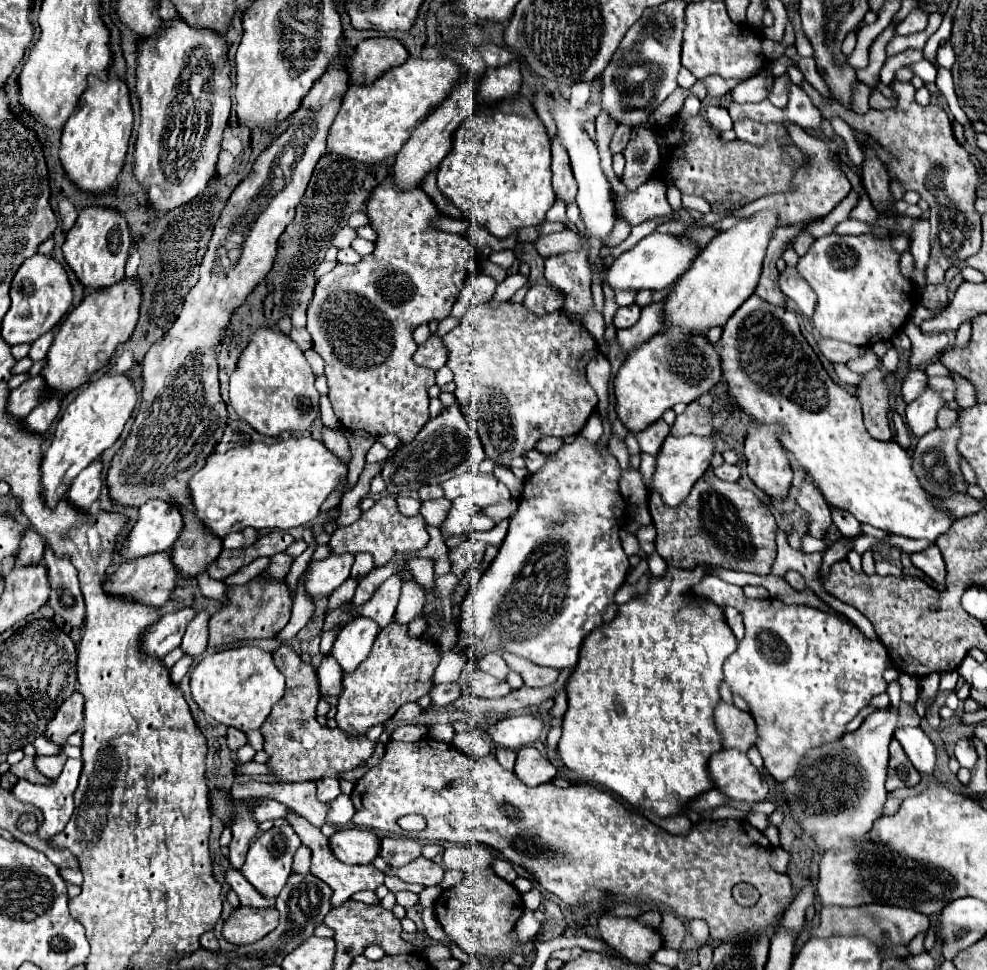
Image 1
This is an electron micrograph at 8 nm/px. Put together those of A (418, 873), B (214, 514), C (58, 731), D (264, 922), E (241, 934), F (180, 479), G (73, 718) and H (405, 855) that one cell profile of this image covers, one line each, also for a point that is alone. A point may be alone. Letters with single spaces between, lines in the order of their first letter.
A
B
C G
D E
F
H

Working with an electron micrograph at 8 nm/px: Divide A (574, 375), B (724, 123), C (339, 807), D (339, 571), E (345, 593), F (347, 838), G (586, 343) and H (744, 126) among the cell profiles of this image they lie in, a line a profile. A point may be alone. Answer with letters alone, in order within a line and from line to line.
A G
B
C
D
E
F
H

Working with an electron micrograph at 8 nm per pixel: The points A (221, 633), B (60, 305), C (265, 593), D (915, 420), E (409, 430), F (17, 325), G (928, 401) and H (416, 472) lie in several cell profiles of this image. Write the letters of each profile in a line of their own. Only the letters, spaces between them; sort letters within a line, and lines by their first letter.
A C
B F
D G
E
H

